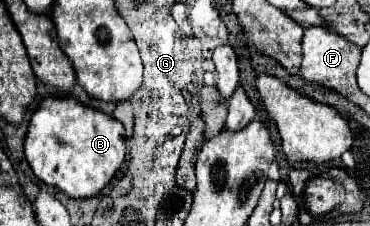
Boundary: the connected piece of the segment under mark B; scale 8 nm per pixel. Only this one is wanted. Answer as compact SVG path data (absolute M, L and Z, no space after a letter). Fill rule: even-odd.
M47 97L29 121L25 157L35 177L71 199L91 199L101 193L125 163L125 155L125 127L117 119L93 111L75 99Z

